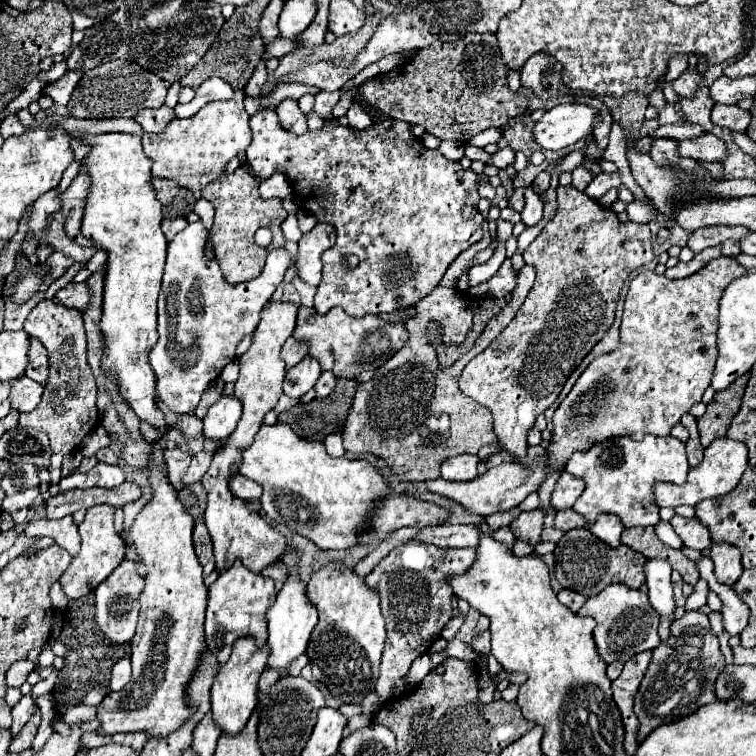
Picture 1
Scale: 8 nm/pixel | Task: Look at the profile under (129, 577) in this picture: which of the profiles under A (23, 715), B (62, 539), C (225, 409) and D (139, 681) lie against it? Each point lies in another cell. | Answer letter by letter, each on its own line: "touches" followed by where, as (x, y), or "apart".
A: apart
B: apart
C: apart
D: touches (139, 610)

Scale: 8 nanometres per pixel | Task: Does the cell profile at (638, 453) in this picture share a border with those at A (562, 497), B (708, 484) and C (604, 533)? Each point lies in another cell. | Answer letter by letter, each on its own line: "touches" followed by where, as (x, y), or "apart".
A: touches (578, 479)
B: touches (667, 482)
C: touches (609, 513)

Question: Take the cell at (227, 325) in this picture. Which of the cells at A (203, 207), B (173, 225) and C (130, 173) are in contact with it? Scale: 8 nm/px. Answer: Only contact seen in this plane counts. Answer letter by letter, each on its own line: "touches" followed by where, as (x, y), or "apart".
A: touches (204, 226)
B: touches (178, 232)
C: touches (156, 319)

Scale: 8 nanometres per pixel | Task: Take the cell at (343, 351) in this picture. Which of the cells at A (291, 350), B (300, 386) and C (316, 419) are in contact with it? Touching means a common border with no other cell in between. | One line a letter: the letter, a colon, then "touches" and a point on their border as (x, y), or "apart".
A: touches (303, 339)
B: touches (317, 360)
C: touches (347, 378)

